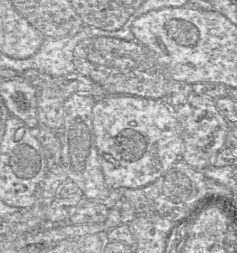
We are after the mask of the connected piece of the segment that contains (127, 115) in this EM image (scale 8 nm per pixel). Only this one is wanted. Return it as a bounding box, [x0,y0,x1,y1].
[92,95,183,198]

